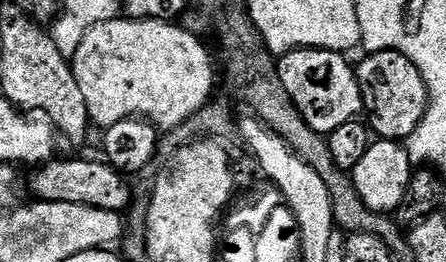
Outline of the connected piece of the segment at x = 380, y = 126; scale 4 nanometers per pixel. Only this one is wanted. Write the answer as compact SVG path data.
M394 50L366 53L364 57L356 71L363 114L370 131L381 140L408 140L419 128L429 107L429 93L423 76L419 76L419 68Z

